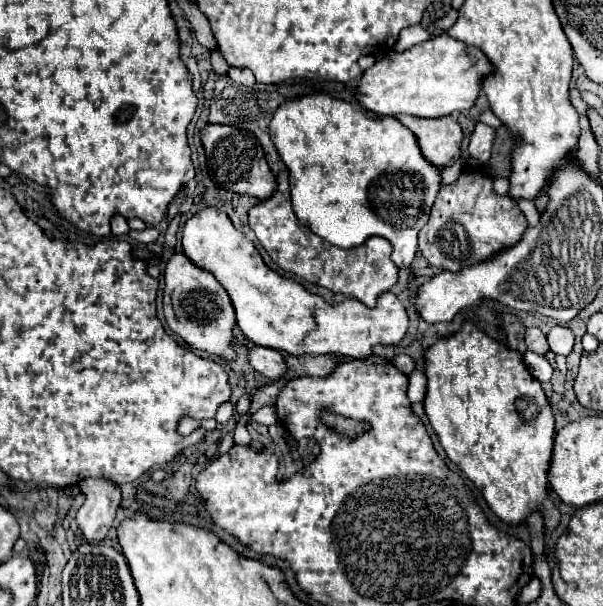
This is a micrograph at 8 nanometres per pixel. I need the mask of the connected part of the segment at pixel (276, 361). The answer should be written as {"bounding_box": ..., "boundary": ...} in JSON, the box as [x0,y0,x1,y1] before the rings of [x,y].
{"bounding_box":[249,347,285,379],"boundary":[[[251,347],[249,349],[249,365],[265,375],[267,379],[279,379],[285,375],[285,357],[281,351],[271,349],[271,347]]]}

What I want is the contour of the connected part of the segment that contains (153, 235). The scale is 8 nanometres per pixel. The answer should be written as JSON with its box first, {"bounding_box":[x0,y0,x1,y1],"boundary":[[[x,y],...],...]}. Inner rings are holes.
{"bounding_box":[129,227,159,244],"boundary":[[[147,227],[147,229],[144,229],[142,231],[130,230],[129,237],[138,243],[141,242],[142,244],[149,244],[151,242],[154,242],[155,239],[159,237],[159,231],[157,231],[155,227]]]}

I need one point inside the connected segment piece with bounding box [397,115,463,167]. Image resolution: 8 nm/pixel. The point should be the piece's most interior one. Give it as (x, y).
(439, 139)

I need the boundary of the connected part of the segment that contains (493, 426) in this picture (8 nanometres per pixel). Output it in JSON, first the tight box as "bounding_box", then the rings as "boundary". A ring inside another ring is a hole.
{"bounding_box":[425,323,561,533],"boundary":[[[465,323],[459,333],[437,341],[427,353],[427,397],[425,413],[445,449],[447,457],[479,487],[489,509],[505,523],[519,525],[535,511],[541,511],[545,531],[553,533],[561,521],[561,513],[549,497],[547,473],[551,465],[555,419],[547,403],[541,383],[529,373],[523,357],[509,351],[485,335],[471,323]]]}

